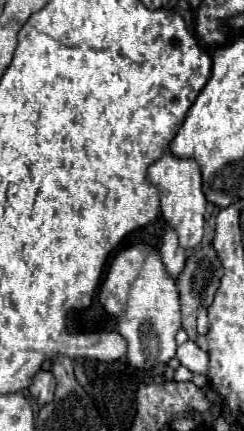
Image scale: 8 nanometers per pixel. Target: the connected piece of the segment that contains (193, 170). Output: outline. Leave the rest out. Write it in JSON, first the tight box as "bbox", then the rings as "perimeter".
{"bbox":[147,152,205,248],"perimeter":[[[165,152],[155,164],[147,170],[147,180],[159,190],[161,216],[177,232],[181,248],[197,248],[203,238],[203,214],[205,214],[205,194],[201,190],[201,172],[195,160],[173,158],[171,152]]]}

